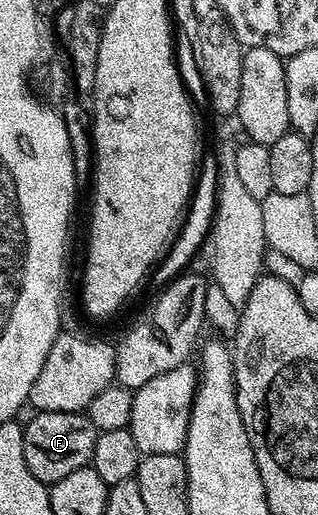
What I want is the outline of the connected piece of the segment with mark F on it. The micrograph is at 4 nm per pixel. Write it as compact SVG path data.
M38 411L35 421L24 424L24 428L23 457L27 461L27 469L31 469L31 473L35 473L41 483L51 485L55 481L63 481L67 473L75 473L75 469L90 466L99 432L89 420L88 414L75 411Z

